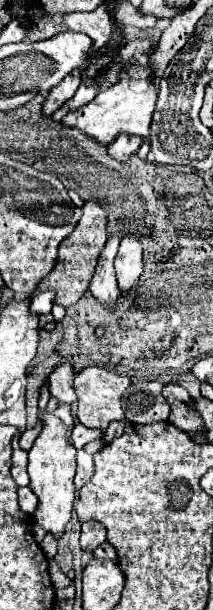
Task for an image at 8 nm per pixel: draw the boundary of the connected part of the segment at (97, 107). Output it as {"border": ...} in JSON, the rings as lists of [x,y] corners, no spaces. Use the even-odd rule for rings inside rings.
{"border":[[[147,39],[129,41],[123,49],[119,49],[119,57],[123,61],[133,61],[131,67],[127,67],[121,73],[121,79],[111,89],[99,93],[93,101],[83,105],[83,109],[67,113],[61,123],[65,127],[73,127],[73,129],[83,131],[87,137],[95,139],[101,145],[109,145],[121,133],[147,137],[149,123],[151,123],[151,113],[155,109],[157,91],[159,91],[157,83],[153,83],[153,77],[147,71],[147,51],[149,49],[151,49],[151,43]],[[133,57],[137,57],[137,59],[133,59]]]}

